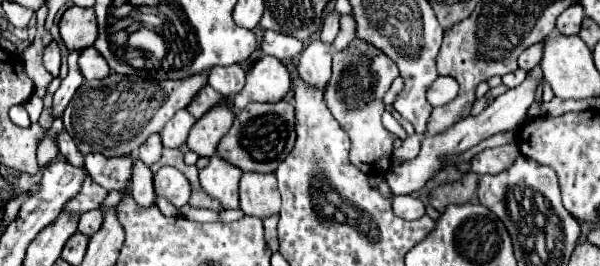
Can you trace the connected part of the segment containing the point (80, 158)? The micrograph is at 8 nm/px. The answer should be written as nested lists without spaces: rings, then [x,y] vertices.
[[[66,131],[62,133],[62,149],[60,149],[60,155],[62,155],[68,163],[72,163],[72,165],[76,165],[76,167],[84,163],[84,155],[78,153],[72,137],[70,137]]]

